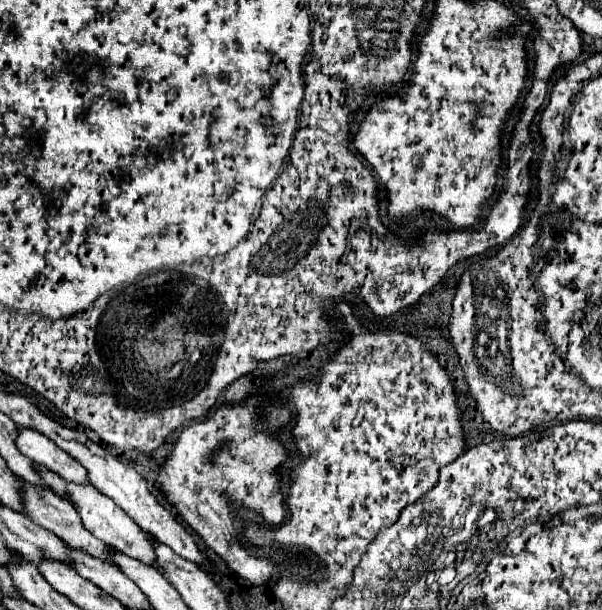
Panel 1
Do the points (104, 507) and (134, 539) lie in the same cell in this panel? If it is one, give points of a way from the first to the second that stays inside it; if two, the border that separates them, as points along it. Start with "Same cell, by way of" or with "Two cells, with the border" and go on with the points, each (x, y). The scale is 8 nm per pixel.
Same cell, by way of (126, 529)

